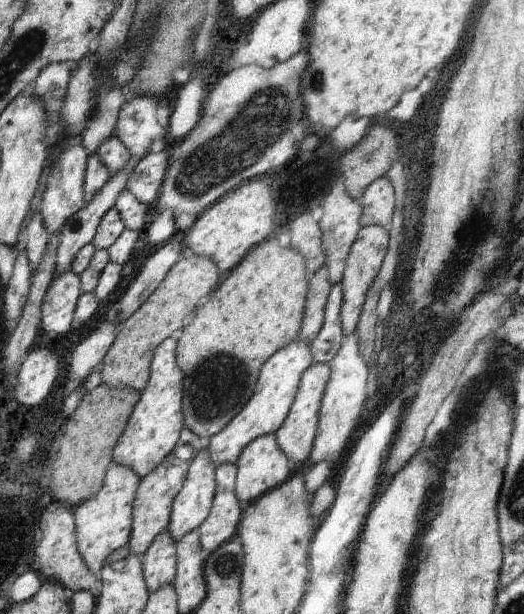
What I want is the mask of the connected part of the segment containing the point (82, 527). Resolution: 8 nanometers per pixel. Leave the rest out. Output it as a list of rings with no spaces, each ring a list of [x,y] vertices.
[[[113,463],[105,478],[101,492],[90,501],[78,505],[75,511],[77,519],[78,544],[82,557],[94,573],[99,573],[112,553],[130,544],[133,536],[133,509],[137,501],[142,478],[128,465]]]

